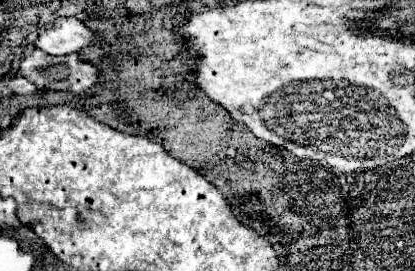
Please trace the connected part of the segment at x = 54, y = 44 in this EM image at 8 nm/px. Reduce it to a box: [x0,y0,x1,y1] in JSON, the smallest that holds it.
[35,18,101,56]

